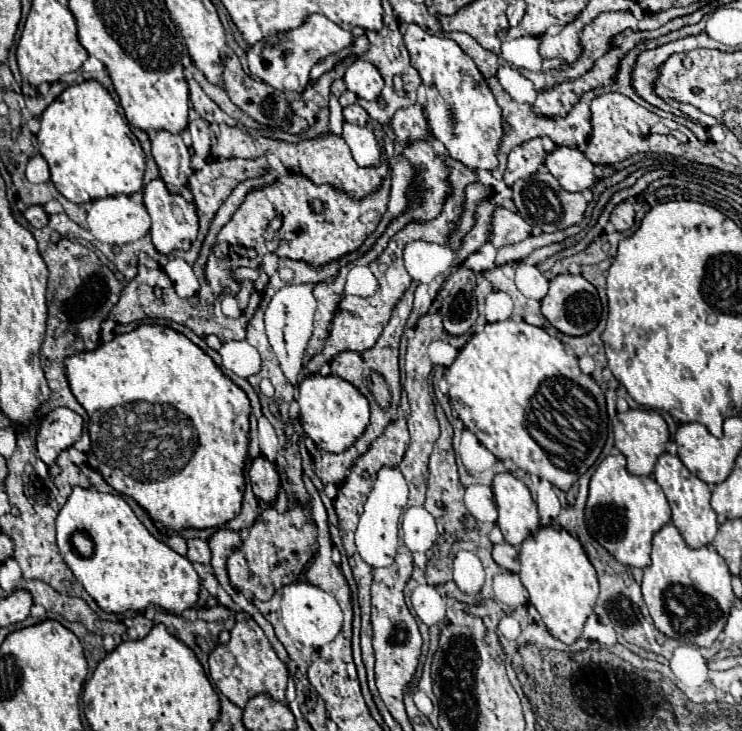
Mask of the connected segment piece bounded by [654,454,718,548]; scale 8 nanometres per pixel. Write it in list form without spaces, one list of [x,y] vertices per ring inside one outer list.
[[[662,454],[656,462],[656,470],[654,470],[654,480],[660,484],[660,488],[664,490],[670,508],[672,508],[672,524],[680,530],[684,542],[690,548],[700,548],[700,546],[708,546],[718,530],[718,522],[716,522],[716,512],[710,506],[710,488],[706,482],[702,482],[700,478],[692,476],[688,472],[688,468],[682,464],[682,460],[678,456],[670,456],[670,454]]]

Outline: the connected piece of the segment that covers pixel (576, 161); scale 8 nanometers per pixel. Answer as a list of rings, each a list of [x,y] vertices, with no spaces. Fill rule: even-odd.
[[[558,146],[548,154],[546,168],[568,192],[592,190],[596,184],[594,164],[578,148]]]

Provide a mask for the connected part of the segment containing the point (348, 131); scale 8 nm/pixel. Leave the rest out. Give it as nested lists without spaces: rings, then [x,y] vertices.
[[[344,124],[344,140],[350,146],[354,160],[360,168],[376,168],[380,166],[382,148],[376,136],[368,128],[358,128],[356,124]]]

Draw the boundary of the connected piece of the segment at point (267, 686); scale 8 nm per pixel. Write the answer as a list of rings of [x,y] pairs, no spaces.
[[[252,616],[244,620],[236,620],[230,630],[230,640],[226,644],[216,644],[216,648],[208,656],[208,672],[214,680],[216,688],[238,708],[244,708],[250,698],[256,694],[270,694],[274,700],[284,702],[284,690],[288,682],[288,668],[272,650],[262,628],[254,622]]]

